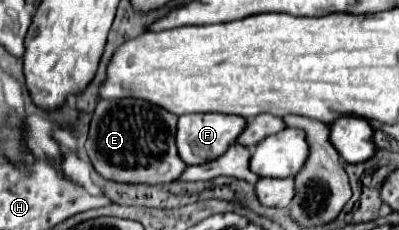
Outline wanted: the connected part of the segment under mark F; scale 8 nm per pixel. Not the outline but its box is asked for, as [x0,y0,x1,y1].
[177,113,247,165]

